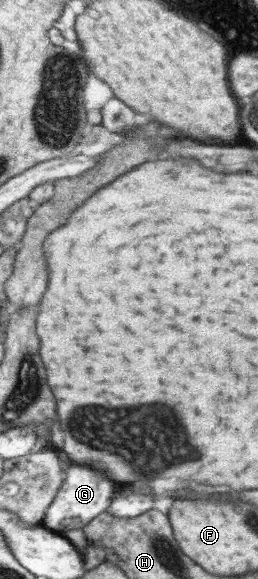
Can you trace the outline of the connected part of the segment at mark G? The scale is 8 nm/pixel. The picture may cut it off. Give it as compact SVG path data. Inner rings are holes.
M68 464L64 469L65 475L54 501L51 501L51 505L43 514L43 519L39 522L47 530L63 533L73 529L82 529L91 520L97 519L99 513L105 512L105 509L110 507L110 503L119 489L117 483L111 482L109 478L105 477L105 474L97 473L90 467Z

